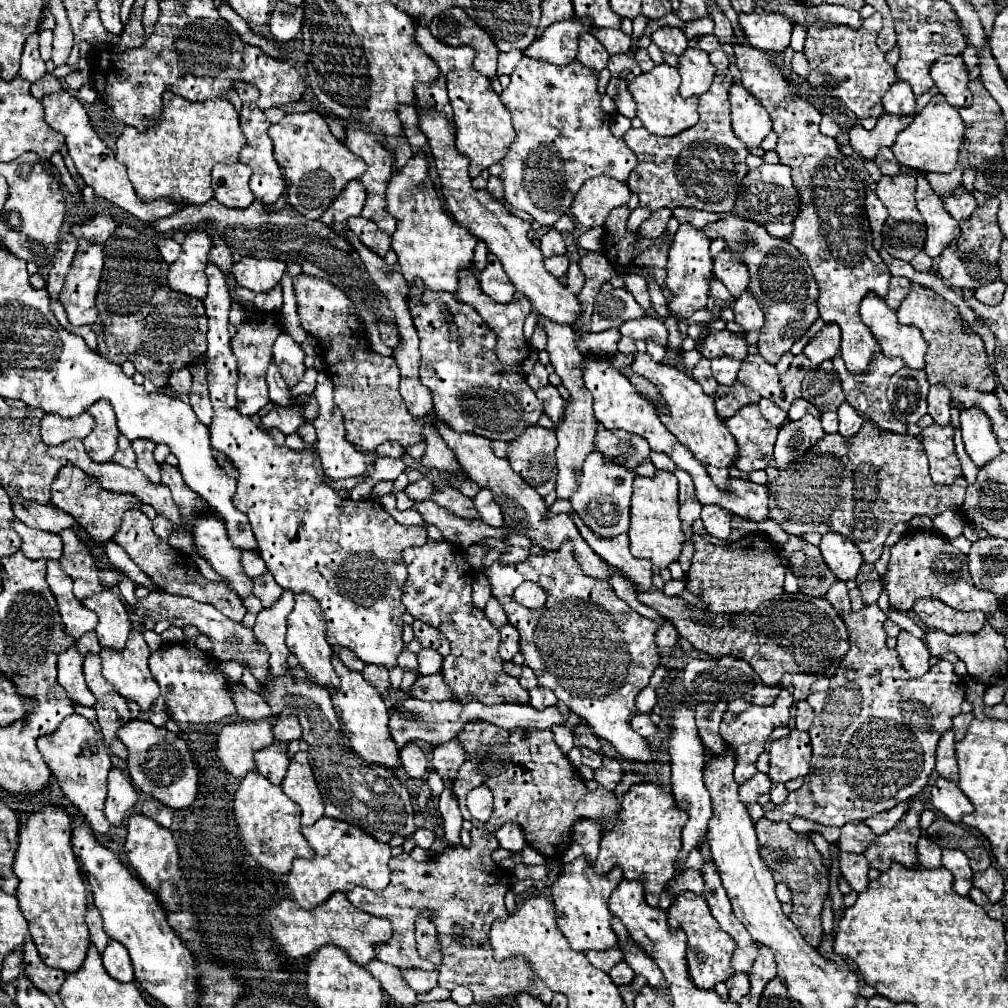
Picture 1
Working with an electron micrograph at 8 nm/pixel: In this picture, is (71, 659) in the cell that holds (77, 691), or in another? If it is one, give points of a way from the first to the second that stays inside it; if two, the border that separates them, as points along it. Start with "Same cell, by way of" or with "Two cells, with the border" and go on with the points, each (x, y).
Same cell, by way of (78, 675)

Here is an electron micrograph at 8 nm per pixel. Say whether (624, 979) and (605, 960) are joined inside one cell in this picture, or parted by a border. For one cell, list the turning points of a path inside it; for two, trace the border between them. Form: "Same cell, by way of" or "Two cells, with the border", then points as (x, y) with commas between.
Two cells, with the border (608, 972), (612, 970), (612, 967), (615, 967), (620, 961), (624, 960)

